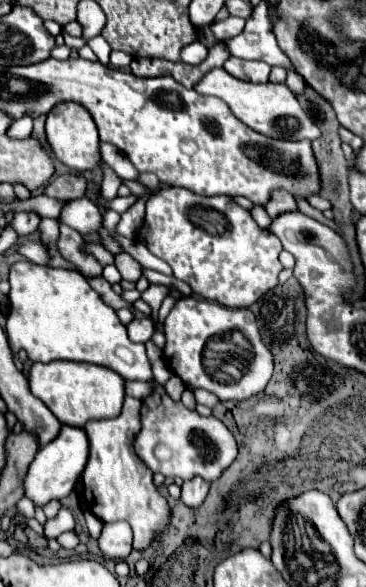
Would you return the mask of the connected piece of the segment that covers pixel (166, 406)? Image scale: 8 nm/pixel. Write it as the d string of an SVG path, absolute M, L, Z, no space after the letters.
M156 380L152 384L152 394L142 400L140 410L140 432L134 438L134 450L140 460L152 470L166 478L180 476L184 480L192 476L202 476L204 480L216 480L222 470L226 470L236 458L236 440L232 432L214 416L200 416L196 410L188 410L182 402L174 402L162 384Z

